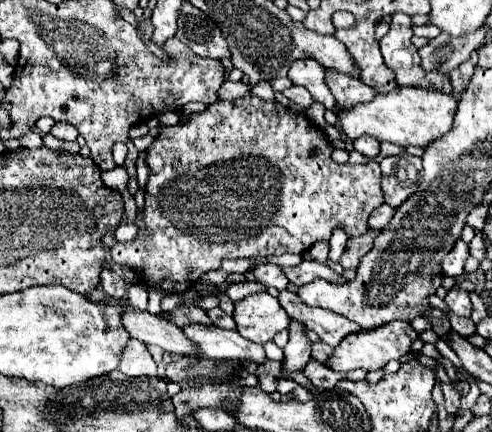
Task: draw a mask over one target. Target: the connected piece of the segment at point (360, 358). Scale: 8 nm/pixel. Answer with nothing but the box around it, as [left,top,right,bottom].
[326,320,418,374]

